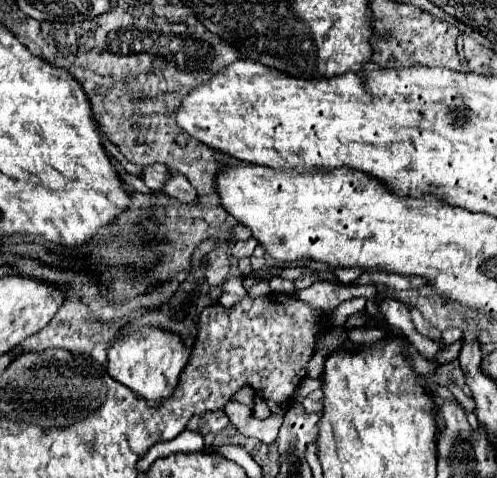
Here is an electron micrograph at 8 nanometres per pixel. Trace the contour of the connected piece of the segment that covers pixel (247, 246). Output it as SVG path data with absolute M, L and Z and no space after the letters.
M248 238L248 240L242 240L242 242L236 242L232 246L232 256L234 258L250 258L252 256L252 250L256 248L256 240L254 238Z

